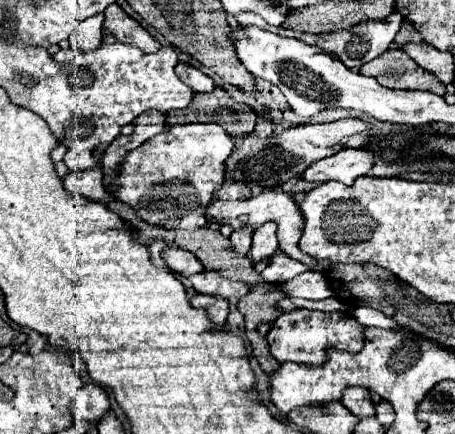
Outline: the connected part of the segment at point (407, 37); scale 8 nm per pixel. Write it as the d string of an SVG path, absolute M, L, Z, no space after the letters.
M403 21L401 29L399 29L397 37L395 37L395 45L397 45L397 47L403 47L403 45L407 45L407 43L421 43L421 41L423 41L423 39L421 39L421 35L417 33L417 29L415 29L409 21Z

